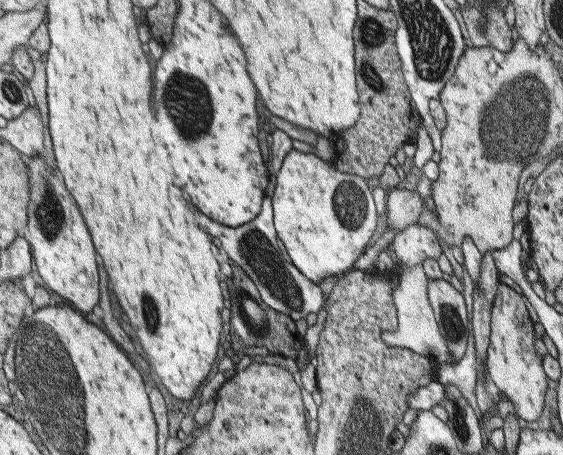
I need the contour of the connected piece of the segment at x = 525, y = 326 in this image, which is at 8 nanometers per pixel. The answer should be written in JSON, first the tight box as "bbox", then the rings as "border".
{"bbox":[485,282,547,421],"border":[[[498,282],[496,294],[490,308],[490,336],[486,349],[485,364],[488,376],[498,391],[513,405],[517,417],[535,421],[543,409],[543,393],[547,383],[546,373],[541,371],[541,361],[533,349],[533,323],[527,317],[523,296],[512,288]]]}

